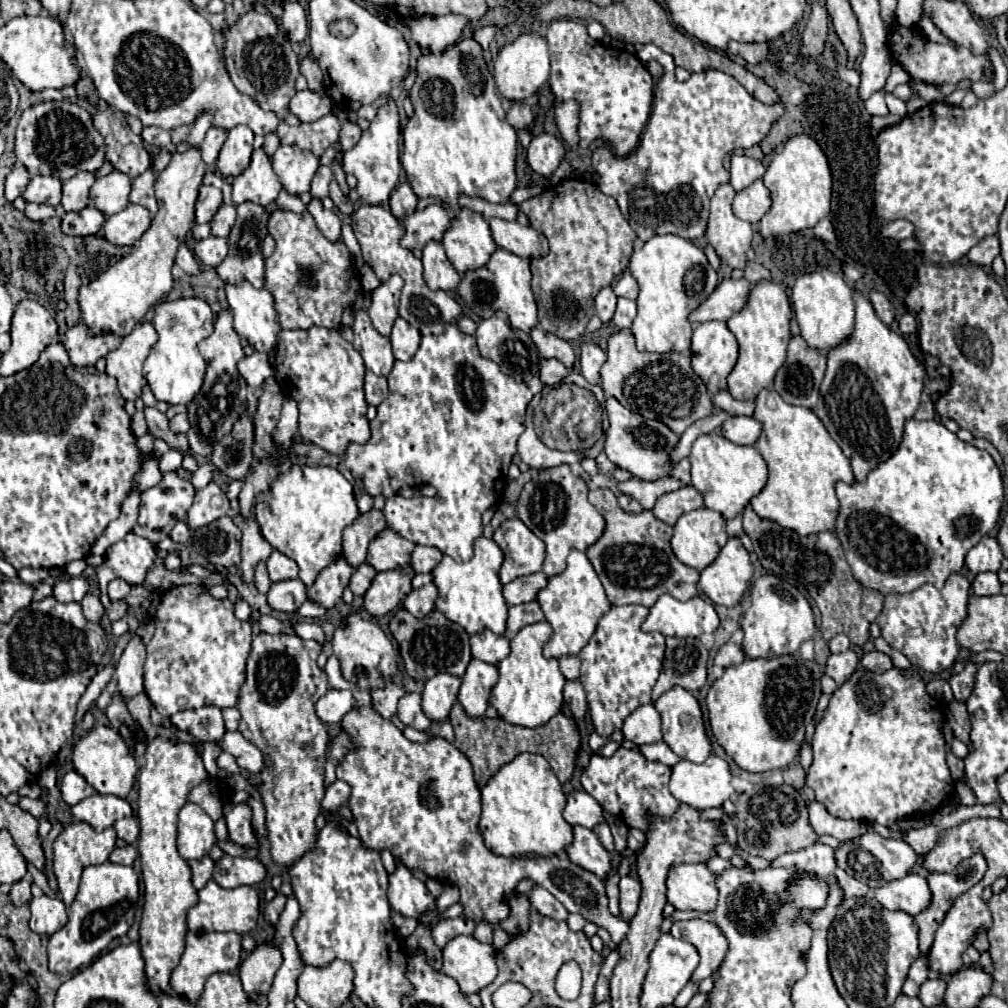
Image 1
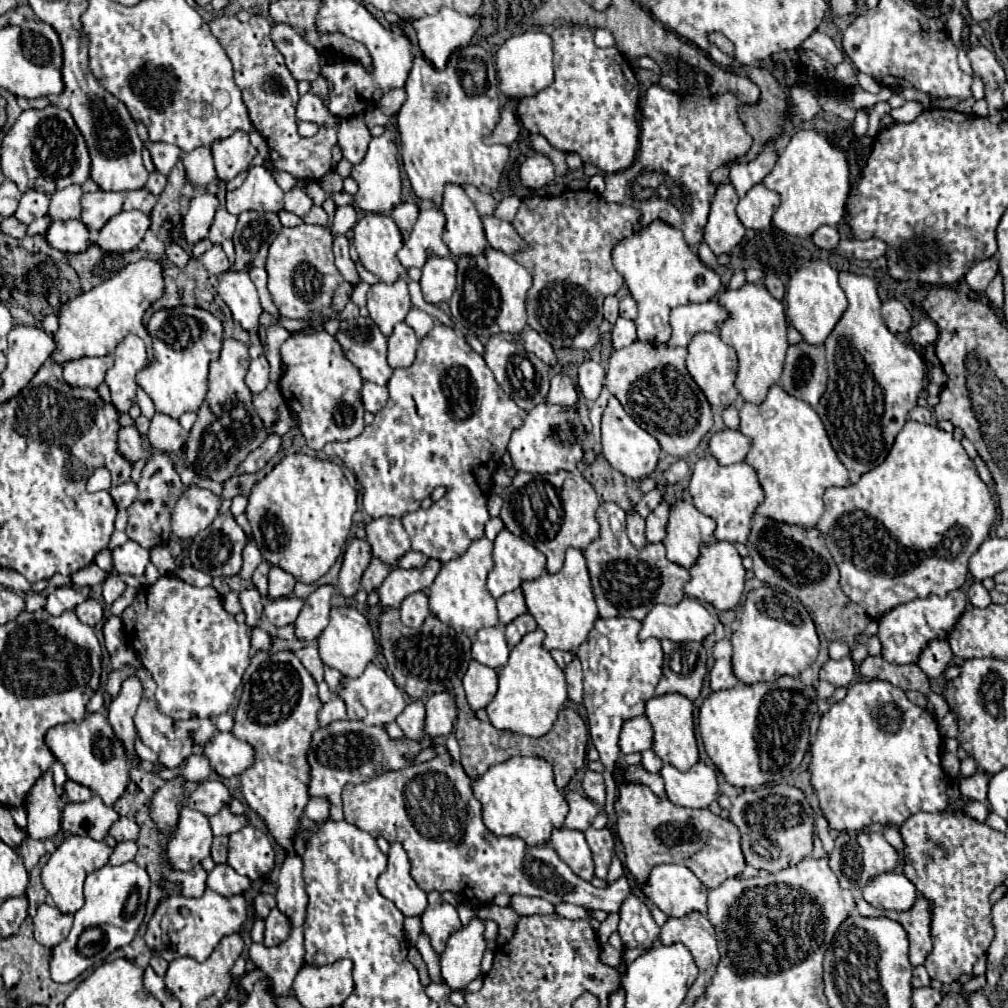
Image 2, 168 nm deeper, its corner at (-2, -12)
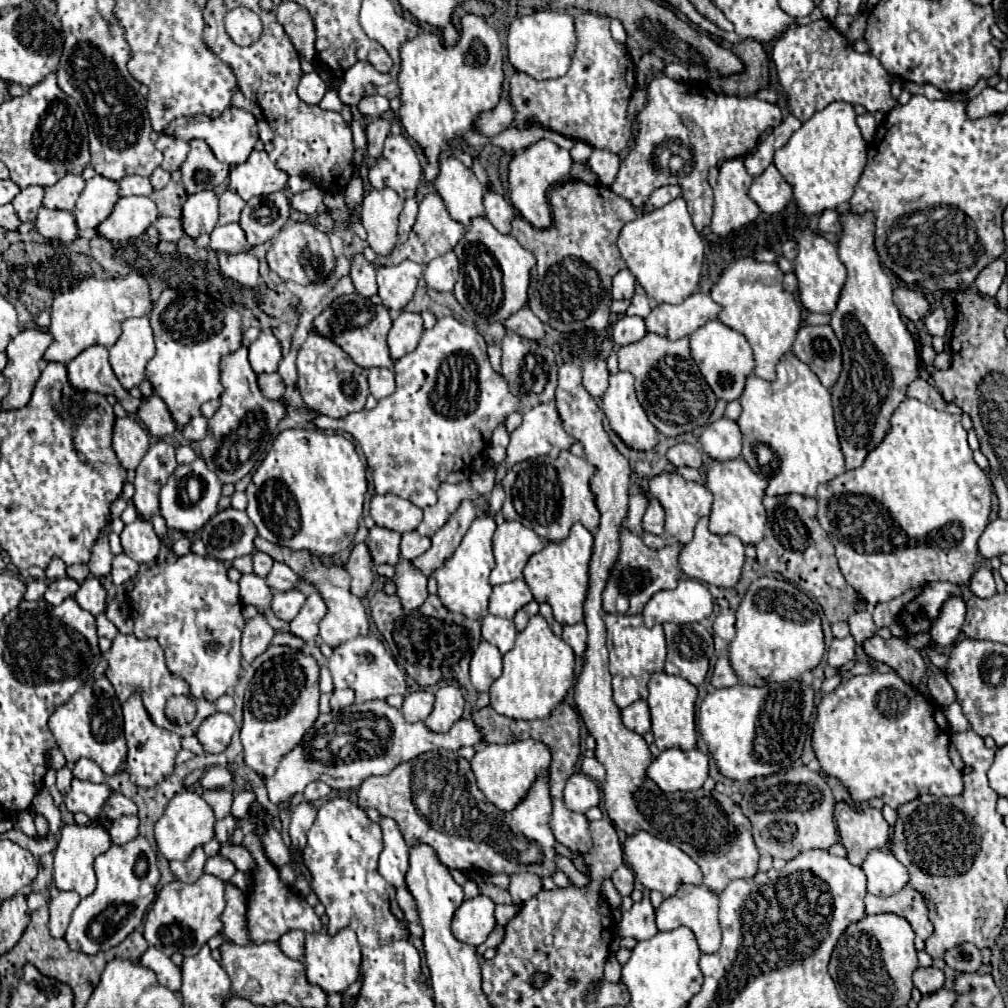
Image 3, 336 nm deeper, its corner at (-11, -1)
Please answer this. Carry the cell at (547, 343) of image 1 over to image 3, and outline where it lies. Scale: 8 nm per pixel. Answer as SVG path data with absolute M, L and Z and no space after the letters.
M523 306L519 312L511 314L503 326L507 330L513 330L515 334L521 334L525 338L533 338L533 340L539 340L545 336L545 328L543 328L543 322L529 310L529 306Z

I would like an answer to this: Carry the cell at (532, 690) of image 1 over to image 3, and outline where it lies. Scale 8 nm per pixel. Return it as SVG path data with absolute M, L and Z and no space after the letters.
M537 614L529 620L527 628L517 634L515 646L503 656L503 672L489 690L491 706L509 718L547 718L573 686L573 666L573 648L563 642L561 636L553 634L545 618Z

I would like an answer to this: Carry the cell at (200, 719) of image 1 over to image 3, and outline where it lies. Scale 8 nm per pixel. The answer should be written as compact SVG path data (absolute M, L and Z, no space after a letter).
M117 634L117 636L113 638L113 642L111 642L111 648L109 648L103 656L105 656L105 660L109 662L105 674L107 674L109 682L113 684L117 696L119 696L119 694L133 694L133 692L139 694L139 696L143 698L143 704L145 704L147 712L151 714L151 718L153 718L153 722L155 722L157 726L163 726L163 728L167 728L167 730L171 730L171 732L177 732L177 734L181 734L181 736L191 736L191 734L197 732L197 726L199 726L207 716L211 716L211 714L215 712L215 706L213 706L211 702L199 698L199 700L195 700L195 704L197 704L197 714L195 714L195 720L193 720L191 724L187 724L185 728L181 728L181 726L177 726L177 724L173 724L173 722L167 720L167 716L165 716L165 702L167 702L167 698L169 698L169 696L175 696L175 694L185 694L185 696L189 696L191 692L189 692L189 684L187 684L181 676L173 674L173 672L165 666L165 654L163 654L163 650L161 650L161 646L159 646L159 642L157 642L155 638L139 640L139 638L135 638L133 634L129 634L129 636L127 636L127 634Z

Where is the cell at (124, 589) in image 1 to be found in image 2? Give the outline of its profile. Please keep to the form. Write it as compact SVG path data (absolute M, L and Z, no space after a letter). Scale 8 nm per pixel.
M116 575L108 577L104 581L104 601L106 601L106 605L112 605L124 591L126 591L126 583L120 577L116 577Z

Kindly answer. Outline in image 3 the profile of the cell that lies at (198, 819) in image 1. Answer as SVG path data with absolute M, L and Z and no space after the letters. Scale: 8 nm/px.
M185 790L169 800L163 816L155 824L157 848L167 860L181 860L183 862L185 858L189 858L193 848L203 846L213 838L213 824L215 824L213 808L197 792Z

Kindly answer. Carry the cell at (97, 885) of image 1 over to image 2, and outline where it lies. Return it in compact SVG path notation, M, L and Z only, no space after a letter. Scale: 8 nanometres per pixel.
M134 861L128 865L106 865L86 877L84 897L86 903L74 915L74 925L70 935L52 949L50 959L50 977L56 983L68 983L82 975L88 967L100 965L114 949L128 945L144 919L146 901L148 901L150 879L144 869Z

